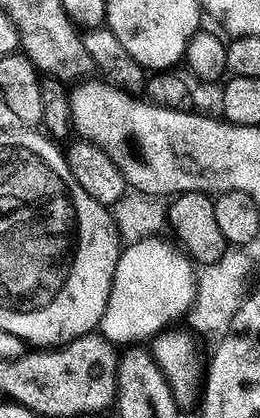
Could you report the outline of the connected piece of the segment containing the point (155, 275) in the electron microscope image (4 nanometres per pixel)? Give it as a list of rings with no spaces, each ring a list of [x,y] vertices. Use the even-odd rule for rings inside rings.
[[[153,235],[131,242],[116,264],[106,311],[98,329],[117,347],[132,347],[155,338],[157,333],[179,322],[176,320],[187,314],[196,297],[193,262],[174,245],[173,248],[160,239]]]

